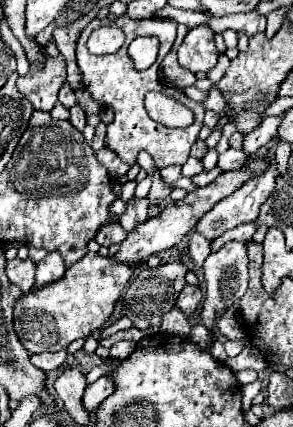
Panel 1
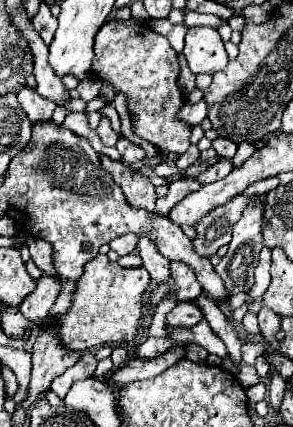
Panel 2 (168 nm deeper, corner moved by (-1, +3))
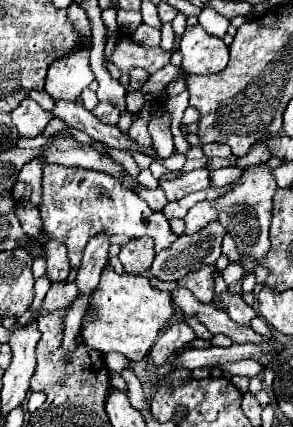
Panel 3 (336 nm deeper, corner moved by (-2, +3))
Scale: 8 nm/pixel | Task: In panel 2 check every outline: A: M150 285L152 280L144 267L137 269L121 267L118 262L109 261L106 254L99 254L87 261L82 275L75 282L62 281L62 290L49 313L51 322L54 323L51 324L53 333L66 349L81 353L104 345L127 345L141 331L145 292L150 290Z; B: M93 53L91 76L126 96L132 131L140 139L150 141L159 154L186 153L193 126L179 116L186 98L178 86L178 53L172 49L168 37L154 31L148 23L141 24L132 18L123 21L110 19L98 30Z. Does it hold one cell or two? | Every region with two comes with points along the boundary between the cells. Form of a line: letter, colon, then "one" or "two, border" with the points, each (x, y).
A: two, border (75, 282), (69, 306), (64, 313), (58, 314), (51, 319)
B: one

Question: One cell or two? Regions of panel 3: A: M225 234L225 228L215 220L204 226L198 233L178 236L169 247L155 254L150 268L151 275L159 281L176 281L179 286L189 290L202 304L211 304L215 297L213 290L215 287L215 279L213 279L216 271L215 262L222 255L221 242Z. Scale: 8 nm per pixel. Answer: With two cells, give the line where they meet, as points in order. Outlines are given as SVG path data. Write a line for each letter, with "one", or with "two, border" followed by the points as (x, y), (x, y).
A: two, border (214, 265), (205, 264), (200, 268), (191, 270), (178, 282)

